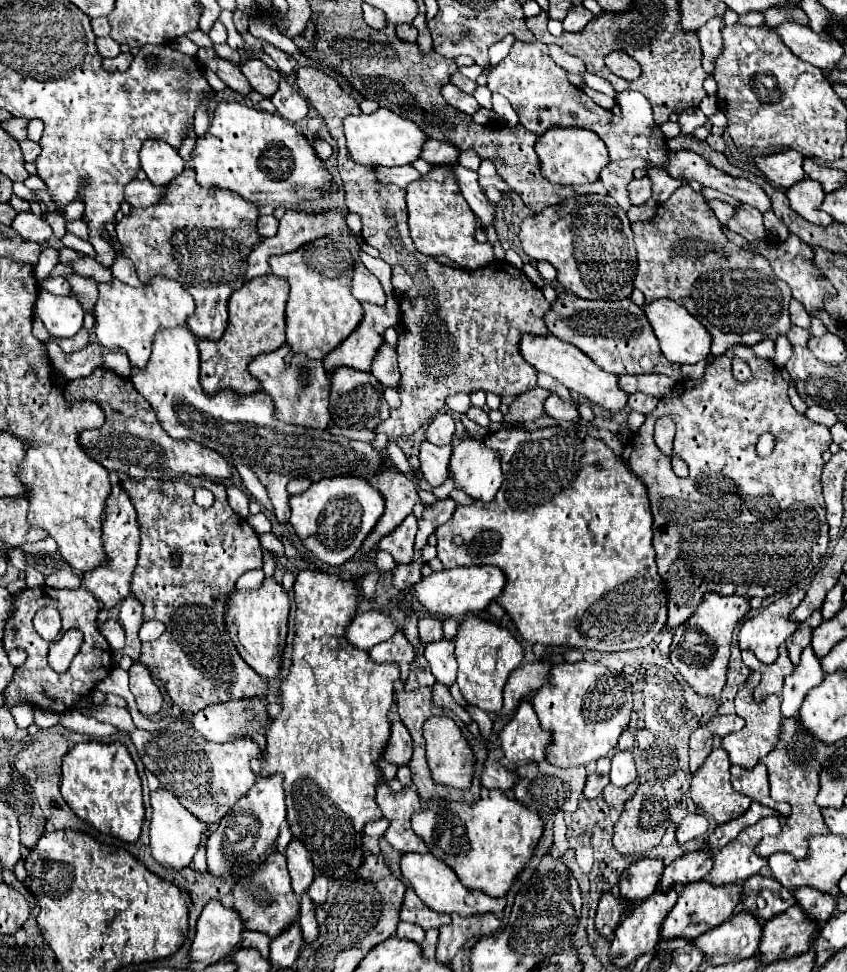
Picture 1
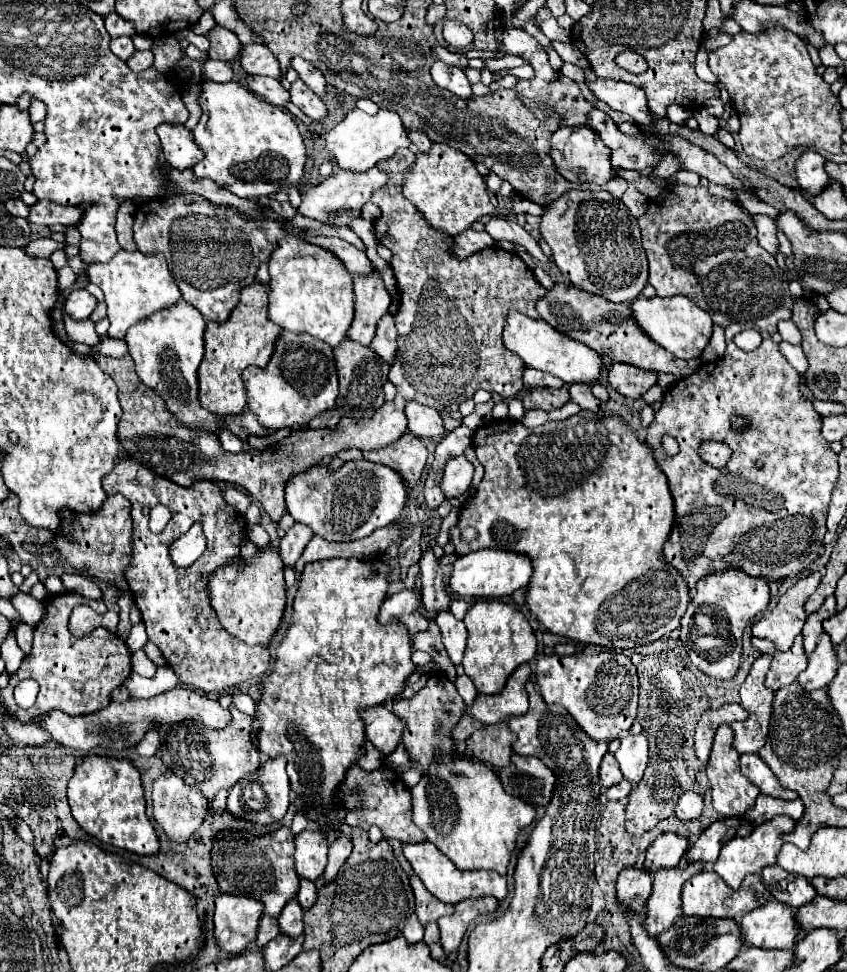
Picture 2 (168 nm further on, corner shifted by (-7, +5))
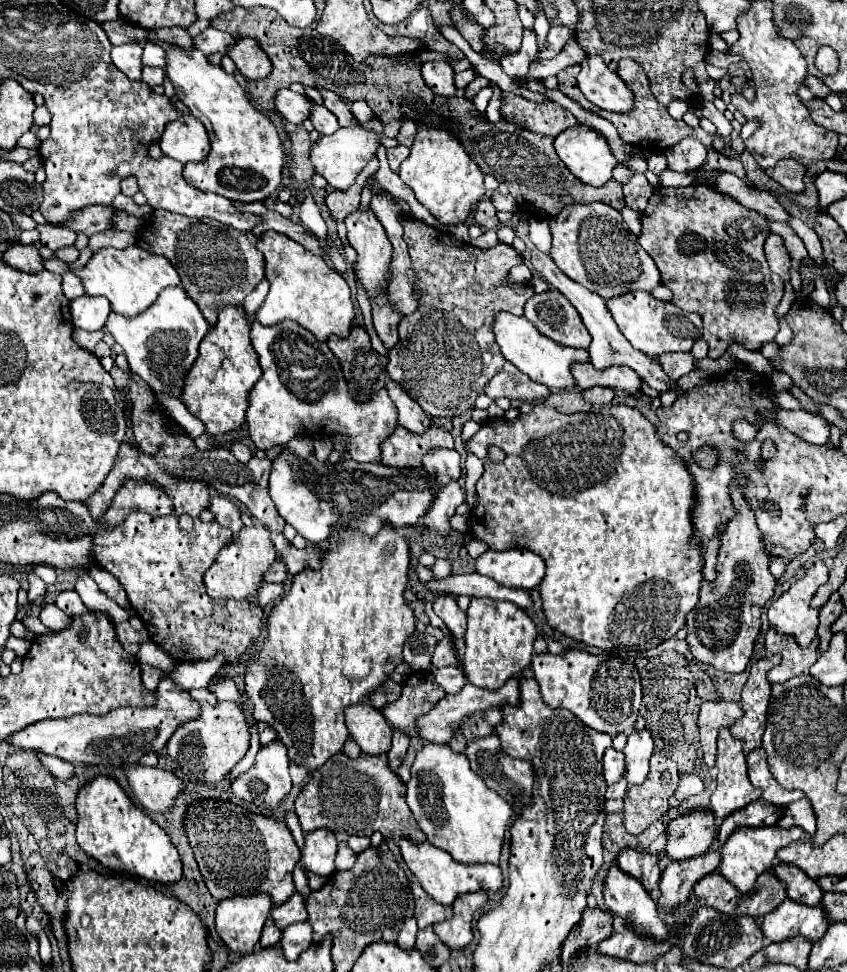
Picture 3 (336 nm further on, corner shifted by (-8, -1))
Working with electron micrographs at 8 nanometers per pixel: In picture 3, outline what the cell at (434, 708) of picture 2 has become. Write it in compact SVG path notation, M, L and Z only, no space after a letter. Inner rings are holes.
M412 672L402 684L402 694L396 702L382 708L384 718L406 734L416 734L416 718L426 714L446 692L432 680L430 672Z

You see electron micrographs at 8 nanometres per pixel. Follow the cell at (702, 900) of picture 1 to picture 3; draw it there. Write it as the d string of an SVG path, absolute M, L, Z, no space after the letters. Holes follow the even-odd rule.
M712 872L708 876L704 876L696 886L694 886L694 896L698 900L702 900L706 906L716 908L724 914L742 914L742 916L756 916L762 918L768 912L776 910L784 900L786 900L786 892L784 892L784 884L780 884L774 876L774 872L764 872L760 876L762 880L756 880L756 886L750 894L740 894L728 880L724 880L724 876L720 876L720 872Z

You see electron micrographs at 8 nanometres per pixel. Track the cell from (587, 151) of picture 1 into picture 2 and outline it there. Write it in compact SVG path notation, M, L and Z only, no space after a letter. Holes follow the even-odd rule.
M561 126L561 130L557 130L551 138L551 158L557 172L569 182L589 182L603 186L615 176L615 170L611 166L611 150L607 150L599 134L595 134L595 130L587 126Z

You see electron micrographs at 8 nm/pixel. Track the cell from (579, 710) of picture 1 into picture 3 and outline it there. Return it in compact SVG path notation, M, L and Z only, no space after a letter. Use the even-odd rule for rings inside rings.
M570 648L562 654L534 654L532 668L540 684L542 698L552 708L566 708L574 712L586 726L616 736L634 730L642 702L640 674L634 666L636 654L632 650L610 650L592 654L588 650Z

